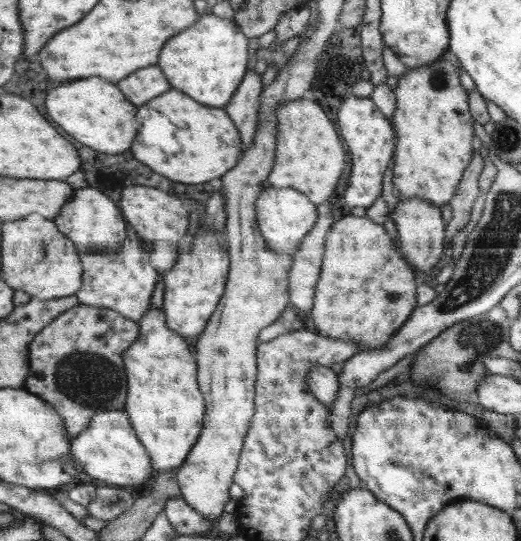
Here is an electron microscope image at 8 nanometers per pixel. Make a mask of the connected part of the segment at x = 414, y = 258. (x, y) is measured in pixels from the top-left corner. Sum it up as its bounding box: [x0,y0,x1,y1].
[391,198,445,277]

